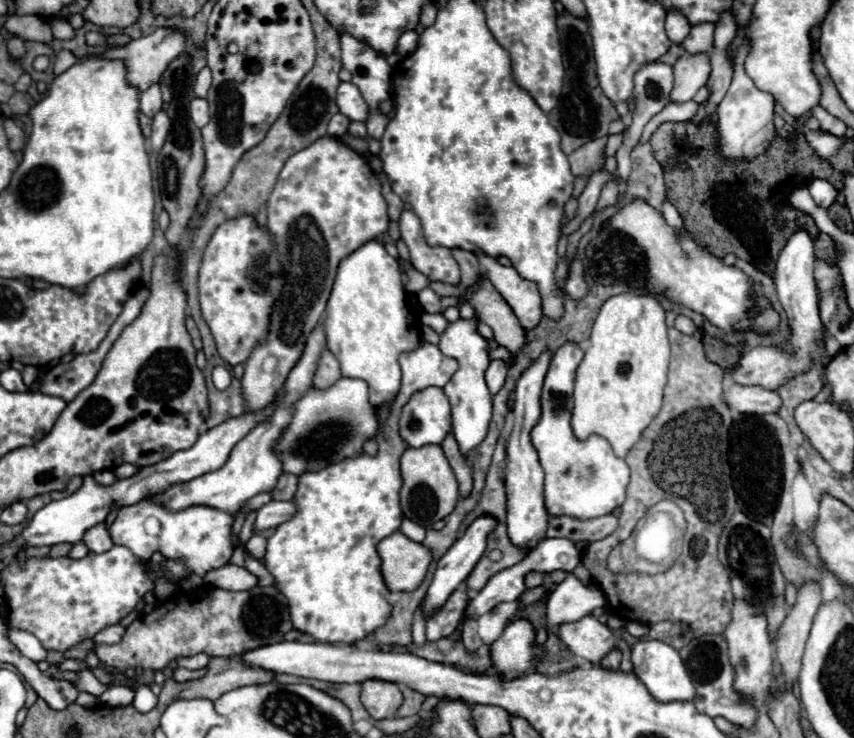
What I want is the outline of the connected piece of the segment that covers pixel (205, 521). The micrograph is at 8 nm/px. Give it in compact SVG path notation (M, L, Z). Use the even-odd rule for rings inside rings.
M138 502L118 510L116 520L110 526L114 544L130 548L140 560L150 560L154 552L162 552L164 558L182 558L190 572L204 576L208 570L224 566L234 550L232 544L234 516L208 506L192 506L182 512L166 512L160 504Z

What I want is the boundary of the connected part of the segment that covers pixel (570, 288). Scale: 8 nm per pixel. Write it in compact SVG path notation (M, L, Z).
M578 258L570 262L568 276L564 280L564 290L572 300L580 300L586 296L586 280L584 280L584 268Z

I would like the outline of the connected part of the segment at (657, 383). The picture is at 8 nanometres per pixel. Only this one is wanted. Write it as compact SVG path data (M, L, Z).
M632 292L612 296L600 308L590 334L590 346L586 348L584 360L578 366L576 386L574 386L574 412L572 412L572 432L578 440L586 440L592 434L606 438L614 444L614 454L624 458L628 450L642 436L644 428L656 418L662 406L662 392L666 384L666 372L670 362L670 342L666 334L664 310L652 296L636 296Z

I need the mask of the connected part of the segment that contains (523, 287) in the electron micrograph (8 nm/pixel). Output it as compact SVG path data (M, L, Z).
M480 252L476 254L480 266L484 268L488 280L508 302L512 312L518 316L524 330L532 330L542 318L542 298L538 292L538 284L524 280L516 268L502 266L496 258Z

